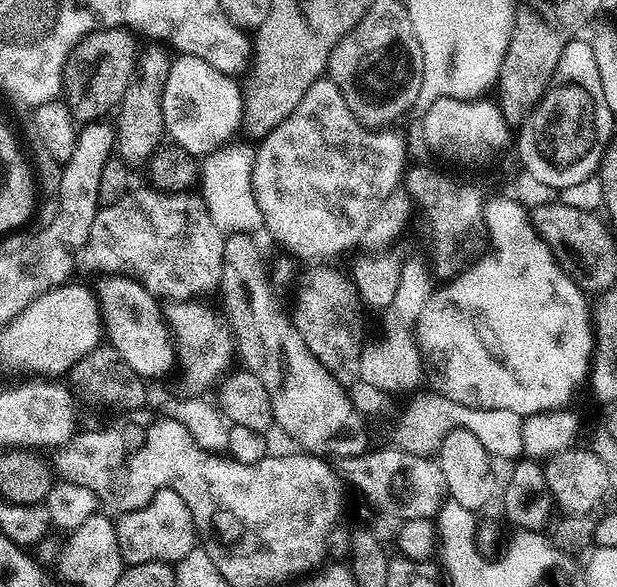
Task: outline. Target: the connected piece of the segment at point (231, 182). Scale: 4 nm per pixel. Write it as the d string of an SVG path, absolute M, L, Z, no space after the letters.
M232 141L203 156L199 166L200 197L205 201L213 224L224 235L232 233L253 234L263 226L262 214L256 205L254 190L251 187L251 173L254 168L256 149L249 143Z

